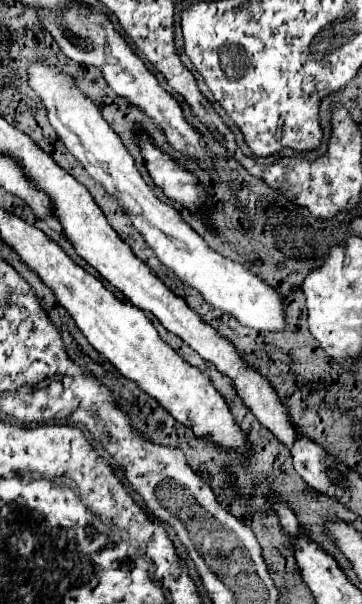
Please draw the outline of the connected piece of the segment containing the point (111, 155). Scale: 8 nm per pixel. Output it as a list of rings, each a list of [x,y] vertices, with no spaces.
[[[36,62],[28,68],[28,82],[42,98],[48,110],[48,120],[68,152],[84,166],[92,180],[96,180],[110,196],[116,198],[120,208],[132,220],[132,226],[142,234],[146,244],[166,268],[170,268],[174,274],[182,274],[182,282],[198,290],[210,306],[232,314],[240,324],[260,332],[286,328],[282,296],[242,264],[214,252],[202,240],[202,236],[184,222],[176,208],[156,198],[154,190],[140,176],[134,158],[128,154],[118,134],[102,118],[96,104],[74,86],[70,76],[58,68]]]

